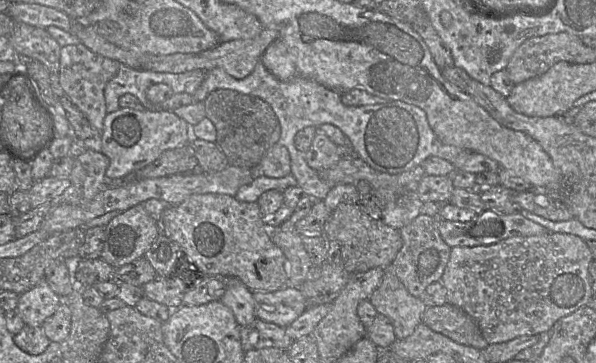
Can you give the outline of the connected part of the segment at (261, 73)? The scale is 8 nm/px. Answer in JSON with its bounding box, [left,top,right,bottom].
[192,60,437,202]

